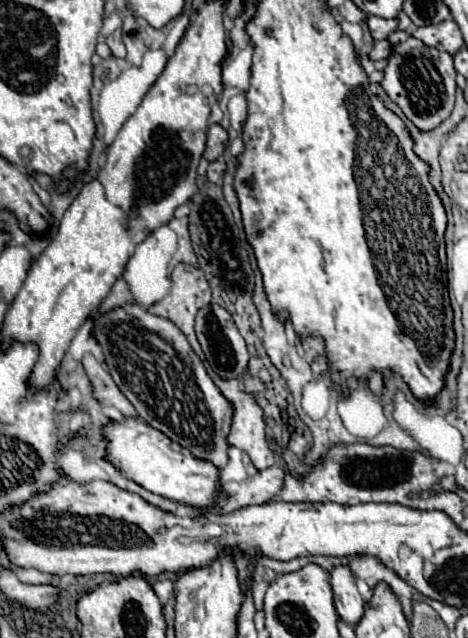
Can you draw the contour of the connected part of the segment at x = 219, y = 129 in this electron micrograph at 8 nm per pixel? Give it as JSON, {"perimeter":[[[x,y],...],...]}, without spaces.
{"perimeter":[[[210,125],[208,129],[208,141],[206,141],[206,151],[204,151],[204,159],[208,161],[216,161],[226,147],[228,141],[228,133],[224,131],[222,125]]]}

